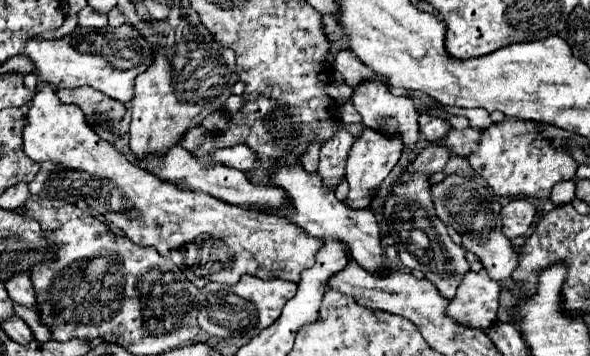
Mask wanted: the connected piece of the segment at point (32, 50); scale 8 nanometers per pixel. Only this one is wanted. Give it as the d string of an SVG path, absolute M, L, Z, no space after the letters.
M129 24L111 30L99 28L89 34L59 40L29 38L23 54L35 64L35 74L39 80L53 84L55 88L91 86L123 104L127 104L133 96L135 76L145 72L145 66L149 66L151 60L149 46L141 40L141 36L137 36L137 32L133 32L133 28L129 28Z

